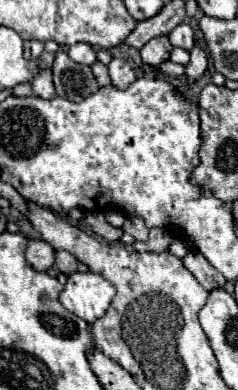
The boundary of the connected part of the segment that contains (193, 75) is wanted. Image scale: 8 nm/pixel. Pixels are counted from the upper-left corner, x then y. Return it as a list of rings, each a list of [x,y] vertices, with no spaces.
[[[194,44],[194,48],[190,50],[190,62],[186,64],[186,76],[190,80],[198,80],[208,68],[208,54],[198,46]]]

